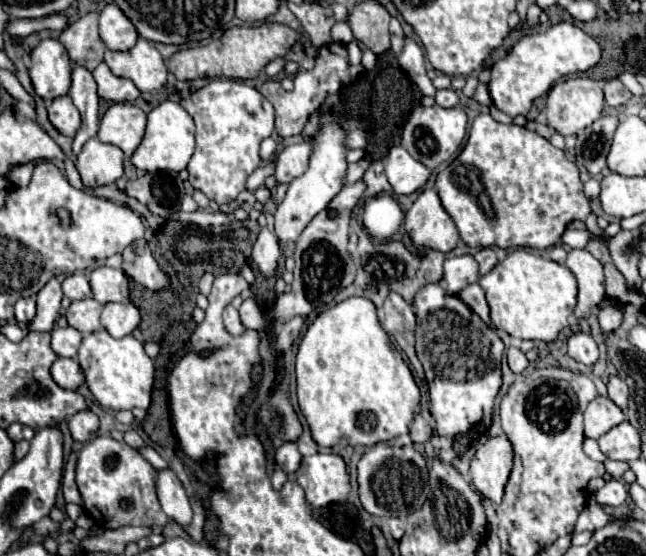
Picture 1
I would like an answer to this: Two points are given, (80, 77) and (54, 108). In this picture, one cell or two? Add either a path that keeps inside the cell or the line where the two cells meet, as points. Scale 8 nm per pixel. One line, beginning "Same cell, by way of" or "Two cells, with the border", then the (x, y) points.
Two cells, with the border (68, 95), (73, 100), (73, 104), (79, 110), (82, 118), (82, 124), (73, 138)

